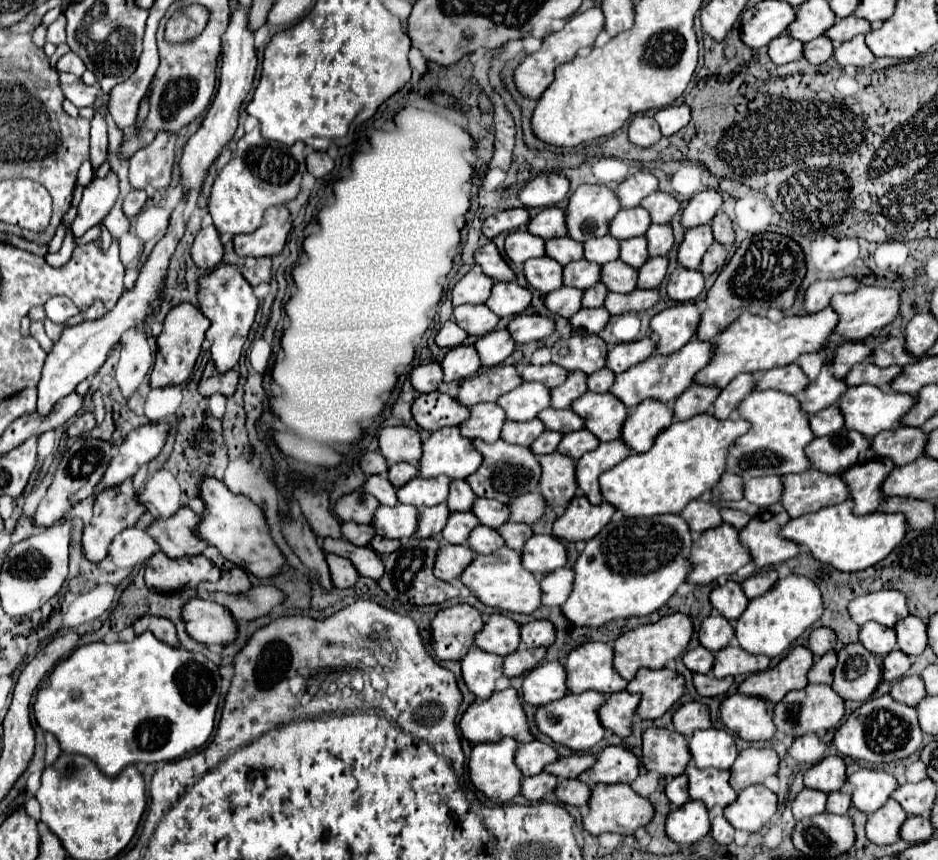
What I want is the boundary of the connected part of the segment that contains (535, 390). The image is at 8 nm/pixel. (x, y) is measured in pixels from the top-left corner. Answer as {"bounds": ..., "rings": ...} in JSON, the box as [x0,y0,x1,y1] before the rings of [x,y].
{"bounds":[496,383,550,421],"rings":[[[522,383],[522,387],[502,395],[496,405],[504,409],[510,421],[530,421],[550,405],[550,389],[542,383]]]}

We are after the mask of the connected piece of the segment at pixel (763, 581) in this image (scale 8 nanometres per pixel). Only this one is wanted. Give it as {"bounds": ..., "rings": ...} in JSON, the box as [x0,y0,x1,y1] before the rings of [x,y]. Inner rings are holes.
{"bounds":[742,567,778,599],"rings":[[[768,567],[768,569],[760,569],[752,577],[748,577],[742,583],[742,589],[744,589],[744,593],[746,593],[748,599],[754,599],[754,597],[764,595],[776,581],[778,581],[778,571],[772,569],[772,567]]]}

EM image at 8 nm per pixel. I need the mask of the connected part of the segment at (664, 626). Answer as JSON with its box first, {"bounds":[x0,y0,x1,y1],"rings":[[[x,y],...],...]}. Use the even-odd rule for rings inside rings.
{"bounds":[614,613,694,681],"rings":[[[674,613],[674,615],[662,617],[656,623],[642,625],[642,627],[636,627],[632,631],[626,631],[624,635],[620,635],[614,641],[614,651],[616,651],[614,667],[620,673],[620,677],[624,677],[626,681],[634,679],[636,677],[636,671],[640,667],[662,669],[662,667],[666,667],[666,663],[670,659],[676,659],[678,655],[682,655],[686,651],[692,633],[694,633],[694,625],[692,625],[690,617],[684,615],[684,613]]]}

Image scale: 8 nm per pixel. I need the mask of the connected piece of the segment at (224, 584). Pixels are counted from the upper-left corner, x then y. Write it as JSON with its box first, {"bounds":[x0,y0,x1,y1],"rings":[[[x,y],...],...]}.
{"bounds":[200,567,252,593],"rings":[[[234,567],[222,573],[218,583],[202,583],[200,591],[224,591],[224,593],[246,593],[252,587],[248,573],[242,567]]]}

